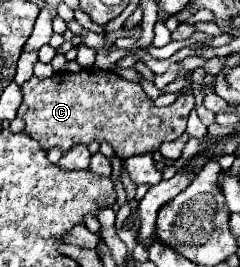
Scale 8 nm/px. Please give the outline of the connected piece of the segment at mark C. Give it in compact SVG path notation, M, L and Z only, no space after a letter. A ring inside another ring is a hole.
M81 70L79 74L59 72L47 80L33 76L23 84L23 104L17 112L25 120L25 132L39 140L45 150L59 146L63 152L75 144L109 142L115 154L125 160L135 154L153 154L161 144L177 140L185 128L189 112L195 108L193 94L177 98L171 106L159 108L143 92L139 82L125 80L109 70Z

